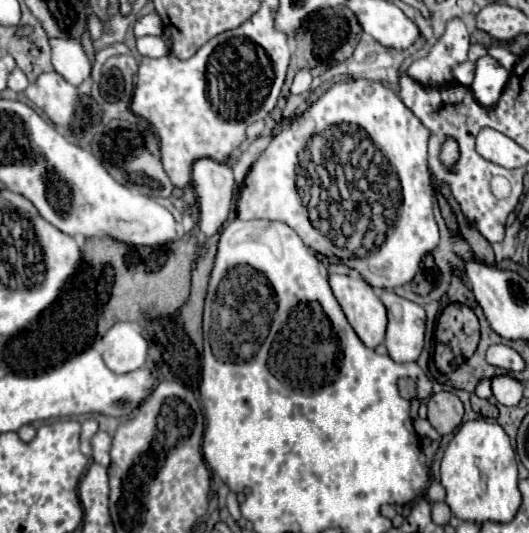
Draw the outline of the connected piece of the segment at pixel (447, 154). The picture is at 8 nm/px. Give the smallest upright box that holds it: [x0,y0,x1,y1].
[440,138,460,168]

